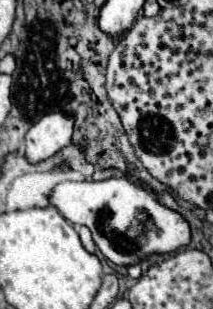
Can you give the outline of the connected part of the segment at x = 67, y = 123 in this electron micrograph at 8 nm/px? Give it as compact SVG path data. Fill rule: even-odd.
M66 113L44 115L26 133L26 159L30 163L44 161L72 141L74 117Z

